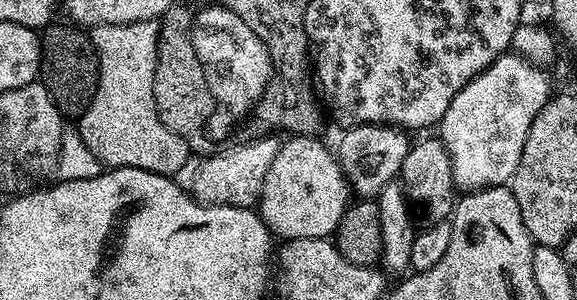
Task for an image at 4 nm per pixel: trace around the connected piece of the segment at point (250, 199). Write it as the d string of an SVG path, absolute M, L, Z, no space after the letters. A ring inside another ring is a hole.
M256 137L245 145L229 145L227 152L205 156L192 177L191 196L201 205L255 206L260 199L266 171L270 171L270 163L274 163L274 155L278 155L280 146L281 142L272 137Z

